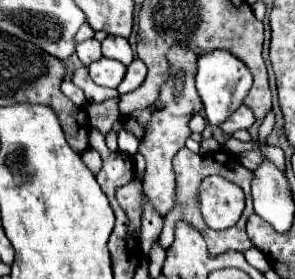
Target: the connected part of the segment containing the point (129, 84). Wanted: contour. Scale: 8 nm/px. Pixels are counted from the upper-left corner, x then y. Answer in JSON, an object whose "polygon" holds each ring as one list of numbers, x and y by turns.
{"polygon":[[134,58,134,62,128,66,128,72,126,72,124,80,118,86,118,92,120,94,128,94,128,92,136,90,144,82,144,78,146,78,146,66,144,66,142,60]]}

